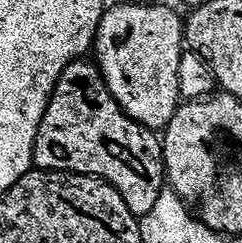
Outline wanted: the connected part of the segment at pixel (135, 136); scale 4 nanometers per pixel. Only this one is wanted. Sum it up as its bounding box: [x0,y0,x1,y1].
[33,59,163,219]

